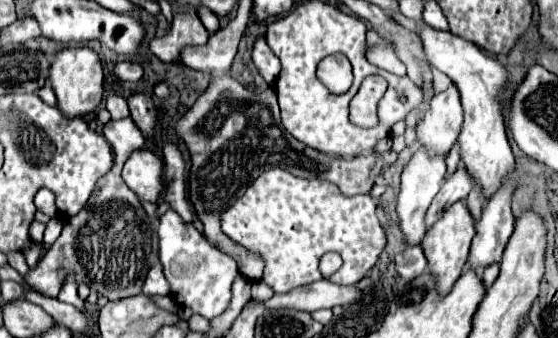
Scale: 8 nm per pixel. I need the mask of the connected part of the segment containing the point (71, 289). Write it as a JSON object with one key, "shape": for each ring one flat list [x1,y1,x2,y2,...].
{"shape":[[69,273,67,279,63,281,63,287,61,287,57,299,63,301,63,303,71,303,77,309,83,309,83,299,77,295,77,281,75,281,75,275,73,273]]}

